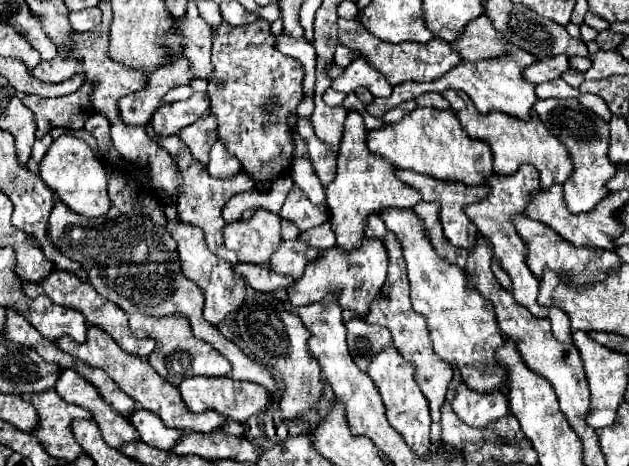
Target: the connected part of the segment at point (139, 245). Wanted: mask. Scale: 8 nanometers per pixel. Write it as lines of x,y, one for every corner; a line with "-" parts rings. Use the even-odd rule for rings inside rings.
114,174
108,184
110,196
110,212
98,218
86,218
72,212
64,202
56,200
50,220
48,220
48,238
52,244
68,258
82,264
88,272
88,282
94,290
122,308
126,314
140,312
146,316
184,316
196,338
210,342
224,358
230,360
232,380
250,380
262,384
268,394
276,394
278,386
274,376
264,364
248,358
234,342
226,340
216,326
208,324
202,316
204,296
196,284
180,272
180,260
176,254
176,242
166,230
166,216
162,210
162,202
152,194
138,192
136,186
130,186
122,174

